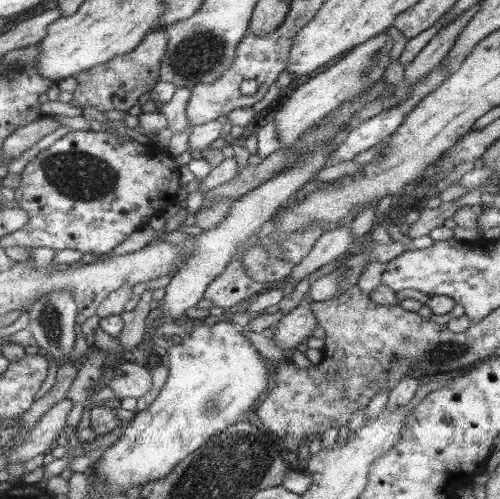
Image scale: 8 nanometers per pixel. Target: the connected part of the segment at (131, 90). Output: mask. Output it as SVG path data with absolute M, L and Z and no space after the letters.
M164 30L150 32L144 40L132 51L120 54L92 69L74 74L78 82L76 90L72 93L72 106L83 109L84 106L94 106L100 112L131 109L144 92L151 91L160 76L160 61L168 50L168 34Z

